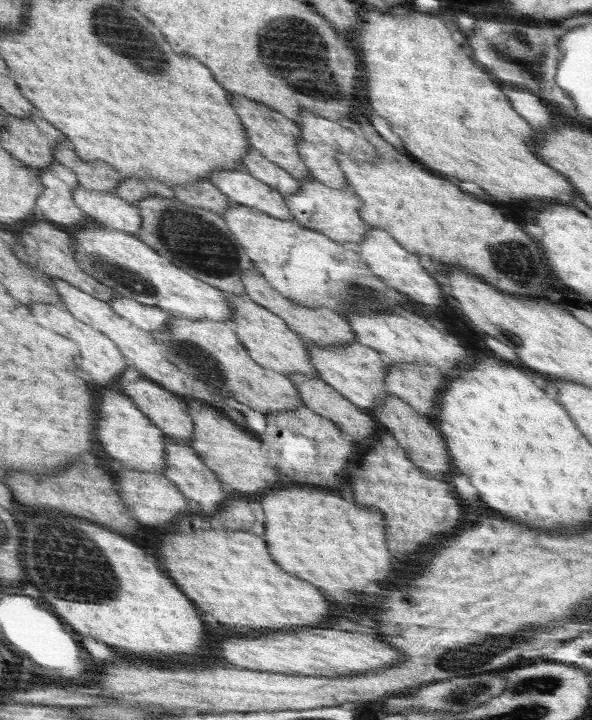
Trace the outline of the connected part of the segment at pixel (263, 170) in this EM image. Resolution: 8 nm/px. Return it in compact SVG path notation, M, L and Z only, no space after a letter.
M252 148L248 154L242 156L242 164L254 178L258 178L260 182L272 186L283 197L288 196L288 194L296 194L298 188L300 188L299 180L290 176L278 164L270 162L256 149Z

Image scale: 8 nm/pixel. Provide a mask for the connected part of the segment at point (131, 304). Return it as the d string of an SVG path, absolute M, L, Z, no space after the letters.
M120 297L112 298L108 305L122 318L145 331L164 330L170 322L172 314L156 306L146 306L135 300Z

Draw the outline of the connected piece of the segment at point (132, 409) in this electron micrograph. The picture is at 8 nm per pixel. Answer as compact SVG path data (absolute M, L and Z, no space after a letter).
M110 388L108 392L100 392L100 424L98 424L98 440L102 448L122 462L126 468L140 472L162 474L166 470L164 457L164 438L166 434L158 428L131 400L131 397Z

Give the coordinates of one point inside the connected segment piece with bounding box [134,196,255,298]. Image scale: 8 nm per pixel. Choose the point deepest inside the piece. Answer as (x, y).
(198, 241)

